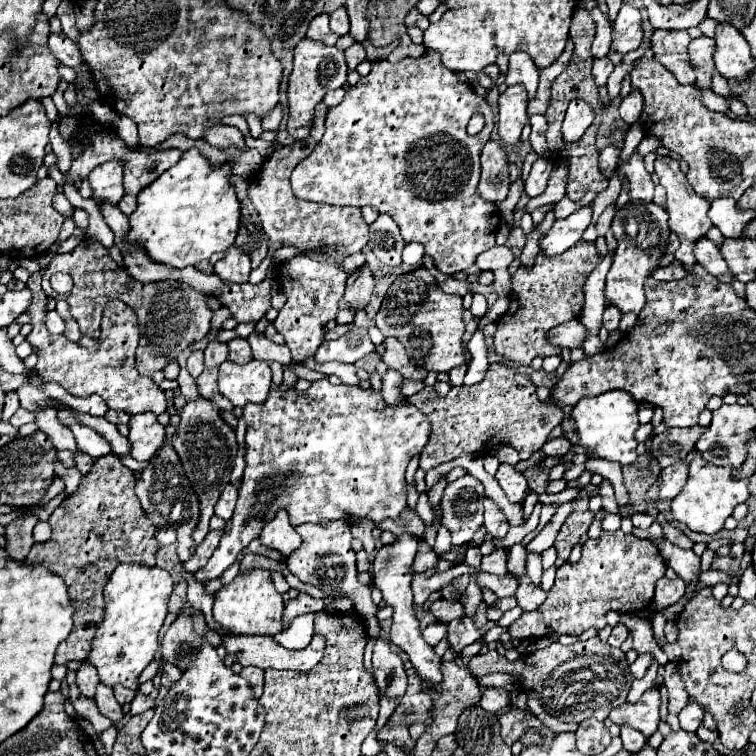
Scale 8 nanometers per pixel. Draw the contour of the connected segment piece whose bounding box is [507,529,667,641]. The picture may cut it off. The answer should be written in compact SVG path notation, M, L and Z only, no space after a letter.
M603 531L597 539L587 539L583 543L583 555L577 563L565 563L557 569L557 579L551 591L547 593L547 599L543 605L539 605L535 611L523 611L523 615L509 625L509 635L511 639L523 641L531 637L545 637L549 633L555 635L581 635L587 629L603 629L605 627L605 615L609 611L617 613L637 613L643 611L651 605L653 601L653 591L657 579L665 575L665 561L657 549L657 545L649 539L639 539L633 533L623 533L619 531Z

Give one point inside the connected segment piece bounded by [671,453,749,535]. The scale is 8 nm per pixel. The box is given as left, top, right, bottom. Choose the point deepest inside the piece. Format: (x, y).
(711, 494)

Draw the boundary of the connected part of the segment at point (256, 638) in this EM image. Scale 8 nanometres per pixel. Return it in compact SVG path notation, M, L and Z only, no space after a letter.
M241 635L241 637L223 637L227 653L235 655L235 659L247 667L255 665L261 669L293 669L293 671L309 671L323 659L325 639L321 635L313 635L309 647L301 651L291 651L273 641L273 637L265 635Z

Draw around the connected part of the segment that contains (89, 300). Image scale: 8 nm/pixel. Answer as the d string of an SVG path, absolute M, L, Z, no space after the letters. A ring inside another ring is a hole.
M85 237L71 253L55 255L51 259L43 275L43 291L53 299L65 299L69 303L73 319L81 327L81 333L93 339L97 339L97 335L101 333L99 323L101 323L105 301L109 299L125 301L139 315L139 325L141 325L141 339L135 353L135 367L141 375L149 375L149 377L155 371L163 369L169 361L175 361L181 349L201 341L211 329L213 309L209 307L207 303L209 297L203 291L193 291L193 287L189 287L187 283L173 283L173 281L141 285L109 257L107 249L99 241L89 237ZM59 271L71 273L75 281L73 291L67 295L55 293L49 283L49 277Z

